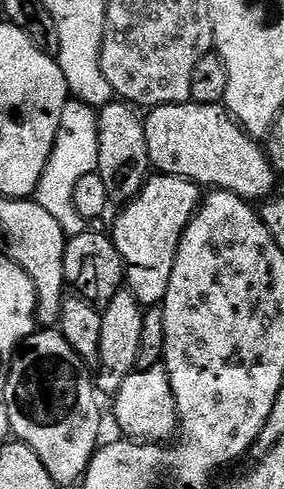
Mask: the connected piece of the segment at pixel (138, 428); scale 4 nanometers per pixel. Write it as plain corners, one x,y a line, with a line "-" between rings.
162,364
148,369
136,369
121,383
113,395
115,421
124,438
136,443
167,443
176,436
179,427
179,412
169,383
169,375

